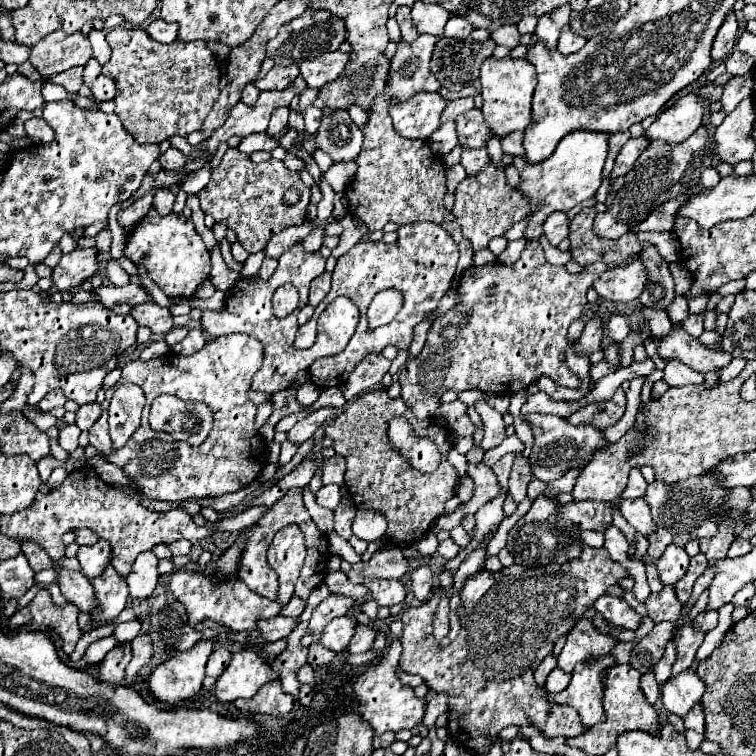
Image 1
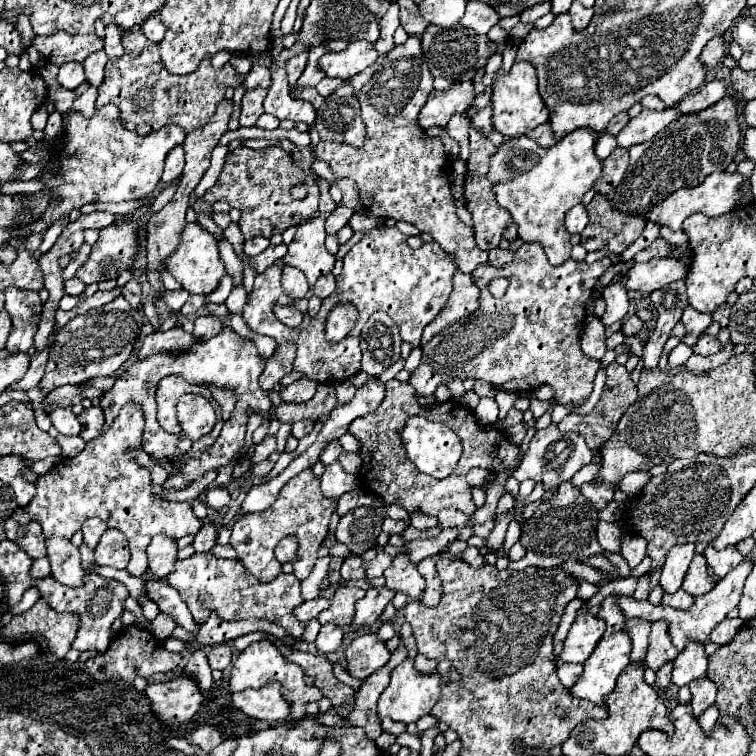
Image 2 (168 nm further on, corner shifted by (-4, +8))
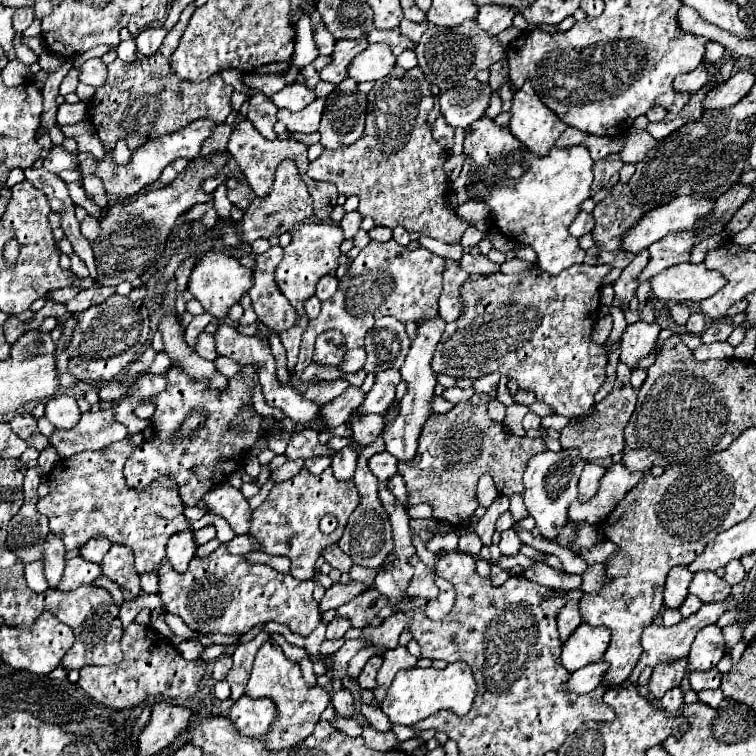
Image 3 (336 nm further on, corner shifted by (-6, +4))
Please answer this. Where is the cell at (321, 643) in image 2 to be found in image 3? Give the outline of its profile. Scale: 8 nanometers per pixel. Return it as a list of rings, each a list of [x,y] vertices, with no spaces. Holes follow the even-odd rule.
[[[336,616],[336,618],[328,624],[326,638],[328,638],[328,640],[338,640],[338,638],[342,638],[342,636],[346,634],[346,630],[348,630],[350,626],[352,626],[352,624],[350,624],[348,618],[344,618],[344,616]]]

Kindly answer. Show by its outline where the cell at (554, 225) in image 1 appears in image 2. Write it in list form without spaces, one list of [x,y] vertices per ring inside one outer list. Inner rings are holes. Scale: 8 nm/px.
[[[576,204],[574,208],[570,208],[566,212],[566,230],[570,234],[574,232],[582,232],[588,224],[588,214],[586,214],[586,208],[582,204]]]

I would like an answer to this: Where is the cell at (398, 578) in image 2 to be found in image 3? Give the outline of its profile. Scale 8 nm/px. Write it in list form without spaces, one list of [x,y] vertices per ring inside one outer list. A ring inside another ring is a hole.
[[[418,556],[412,558],[414,564],[414,578],[408,586],[408,594],[410,596],[418,596],[418,598],[426,598],[432,600],[438,596],[438,586],[434,584],[436,580],[436,568],[434,566],[426,566],[422,560],[418,560]]]

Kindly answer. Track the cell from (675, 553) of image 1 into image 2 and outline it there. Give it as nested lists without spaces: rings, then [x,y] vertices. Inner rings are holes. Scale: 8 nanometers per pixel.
[[[678,544],[668,550],[666,562],[660,574],[660,586],[664,592],[676,592],[682,586],[682,580],[688,572],[696,546],[694,544]]]

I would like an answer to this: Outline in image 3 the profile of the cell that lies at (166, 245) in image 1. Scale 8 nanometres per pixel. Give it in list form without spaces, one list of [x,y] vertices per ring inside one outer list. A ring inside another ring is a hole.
[[[208,252],[192,270],[188,290],[190,294],[202,302],[204,310],[210,312],[214,318],[224,320],[228,318],[228,312],[234,304],[240,302],[240,298],[252,288],[252,270],[242,266],[236,258],[230,258],[222,252]]]

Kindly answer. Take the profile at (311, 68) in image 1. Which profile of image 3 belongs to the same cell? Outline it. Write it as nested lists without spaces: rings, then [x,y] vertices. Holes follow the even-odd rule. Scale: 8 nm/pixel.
[[[370,44],[368,50],[360,52],[352,66],[348,66],[348,76],[356,82],[366,80],[380,80],[390,74],[390,70],[396,66],[396,56],[392,54],[392,48],[386,44]]]

